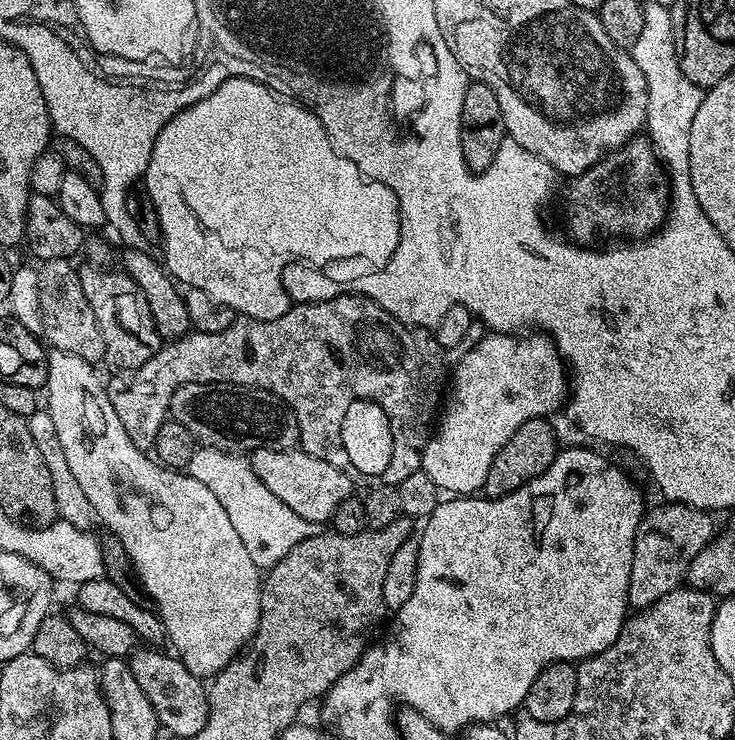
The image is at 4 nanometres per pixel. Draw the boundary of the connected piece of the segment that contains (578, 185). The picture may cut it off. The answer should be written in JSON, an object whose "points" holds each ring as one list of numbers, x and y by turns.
{"points":[[637,134,632,139,627,140,620,148,614,148,611,152,605,154,600,161,594,166,590,166,590,170,586,170,582,174,571,177,567,181,568,189,564,192,564,224,568,227,566,231,567,239,581,245,581,246,596,246,601,242,608,242,611,236,620,236,616,238,647,238,660,231,660,227,668,214,668,205,670,203,670,181,666,175,665,169,662,167,655,148,652,147,651,139,647,135]]}

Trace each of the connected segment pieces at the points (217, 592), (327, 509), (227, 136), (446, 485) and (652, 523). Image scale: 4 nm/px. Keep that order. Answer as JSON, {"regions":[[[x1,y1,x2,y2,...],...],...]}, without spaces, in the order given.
{"regions":[[[48,348,48,382,46,385,48,401,46,401,46,407,50,418,54,418,55,428,58,429,58,442,62,442,66,462,70,465,74,479,78,481,78,486,82,490,85,505,91,509,94,516,97,516,105,524,106,527,104,528,108,532,113,532,118,536,119,541,126,548,126,554,130,558,136,579,146,593,147,599,153,600,151,603,154,605,160,621,164,624,167,643,169,645,172,643,176,647,173,648,175,655,180,657,180,661,186,666,186,670,190,670,195,676,201,678,211,678,248,647,252,635,256,632,256,627,260,621,261,569,254,562,254,558,250,558,246,546,242,546,242,538,238,538,230,518,226,515,226,510,222,510,222,502,218,502,218,498,214,498,214,493,207,486,202,486,202,482,198,482,198,478,189,476,187,471,164,467,163,464,153,459,145,449,134,446,134,442,130,442,130,434,126,434,126,426,122,426,118,414,114,414,114,406,108,397,105,381,103,379,100,381,100,376,96,371,94,365,78,358,78,354,66,354,66,350]],[[255,448,250,453,252,470,266,486,274,498,286,502,294,514,306,518,312,524,323,525,322,522,331,521,334,510,338,510,338,502,347,496,353,495,354,482,338,466,330,466,322,458,314,458,303,450,289,450,275,452,269,448]],[[245,76,239,77,238,82,217,84,209,91,206,98,194,102,188,108,183,108,178,114,174,114,174,118,170,118,170,122,166,122,166,126,162,126,154,142,154,150,150,154,146,170,142,173,142,188,150,194,150,202,154,202,154,210,160,223,158,244,159,247,164,247,162,263,168,269,168,275,188,288,206,290,206,294,218,298,218,302,226,302,226,306,230,306,241,317,249,320,282,318,282,314,286,314,286,310,291,308,294,302,284,289,280,268,274,266,265,272,252,272,251,266,247,264,248,256,242,249,227,248,224,245,230,243,232,239,249,240,260,248,268,247,270,251,277,252,280,256,293,256,296,260,305,260,308,263,305,265,308,266,324,266,320,264,332,264,335,260,369,260,372,266,383,266,394,254,400,237,400,207,394,190,390,190,382,182,368,179,360,172,358,166,354,166,354,162,350,162,345,156,340,156,334,150,322,122,311,108,306,108,291,98,285,98,279,92,273,92,266,85]],[[492,332,484,334,480,341,461,358,456,364,456,373,451,373,450,388,452,384,452,393,447,393,446,399,442,404,442,411,438,416,438,423,435,425,434,431,429,435,428,440,424,443,424,452,420,455,420,467,423,472,430,474,433,480,444,494,476,494,481,491,486,482,486,474,490,474,490,462,494,462,494,454,498,454,498,450,502,450,502,446,506,446,506,438,510,438,510,434,514,434,514,430,518,430,518,426,522,426,531,420,542,420,551,417,551,412,556,412,565,407,566,401,570,395,570,380,566,375,566,365,564,359,560,357,560,352,556,349,556,341,547,334,513,334,511,332]],[[675,502,661,503,661,508,649,507,640,520,640,525,636,531,636,541,634,542,634,558,632,559,632,569,630,570,630,586,628,587,628,602,633,609,643,610,649,608,658,598,670,594,676,588,685,583,688,575,690,562,702,549,707,546,709,540,713,539,712,520,707,511,703,508,691,508,685,504]]]}

